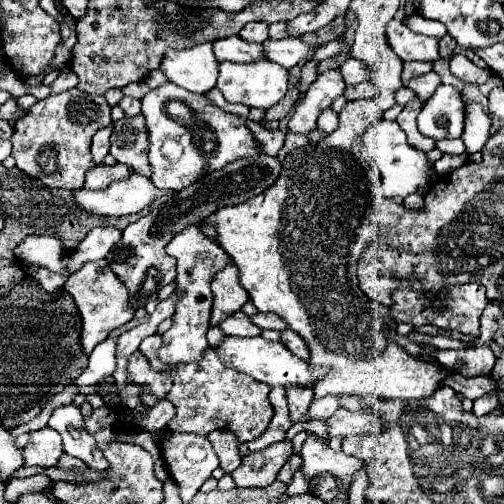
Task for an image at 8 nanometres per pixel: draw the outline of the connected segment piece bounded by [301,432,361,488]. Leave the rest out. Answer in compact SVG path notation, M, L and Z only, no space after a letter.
M307 432L307 440L303 442L301 448L301 458L303 458L303 474L307 480L313 480L321 472L331 472L347 488L351 486L353 472L361 468L361 462L355 456L331 450L313 432Z

